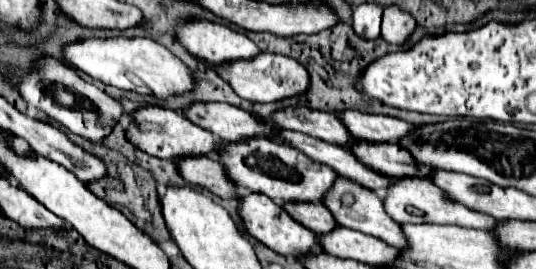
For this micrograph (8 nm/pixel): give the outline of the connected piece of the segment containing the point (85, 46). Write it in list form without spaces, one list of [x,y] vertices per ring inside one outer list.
[[[93,38],[65,46],[63,54],[73,66],[83,70],[91,78],[101,80],[103,84],[111,84],[115,88],[131,90],[145,96],[157,96],[159,100],[187,94],[197,88],[197,78],[189,70],[189,66],[175,54],[171,54],[165,46],[149,38]]]

